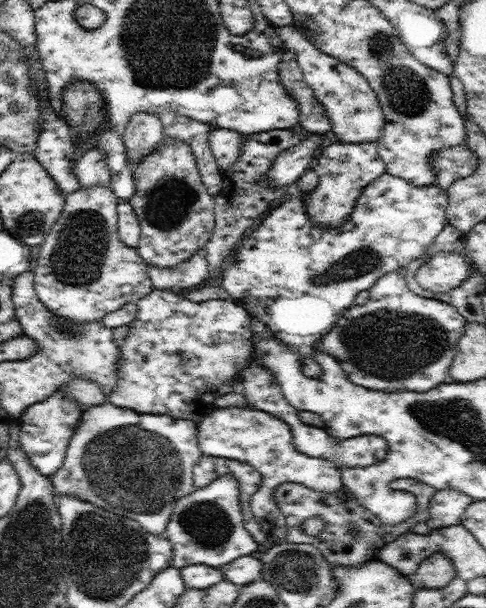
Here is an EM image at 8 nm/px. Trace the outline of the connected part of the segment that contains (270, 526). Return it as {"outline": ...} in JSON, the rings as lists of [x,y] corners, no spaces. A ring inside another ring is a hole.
{"outline":[[[250,406],[216,407],[199,423],[197,434],[198,446],[203,454],[240,460],[261,474],[262,483],[249,503],[260,529],[266,533],[267,545],[284,542],[288,535],[284,513],[274,499],[277,486],[298,483],[324,493],[336,493],[344,485],[341,471],[334,462],[296,451],[289,425],[269,412]]]}

